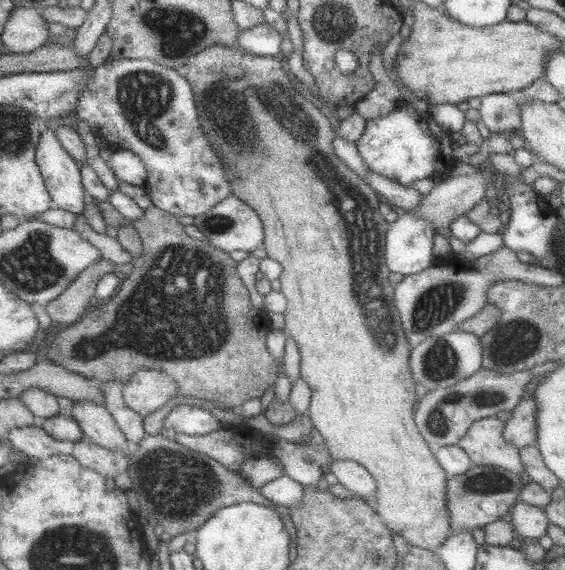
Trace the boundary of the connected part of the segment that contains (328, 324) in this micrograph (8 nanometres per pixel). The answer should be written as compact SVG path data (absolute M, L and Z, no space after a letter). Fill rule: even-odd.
M223 44L206 48L203 52L192 56L188 60L188 73L185 74L192 81L196 89L197 108L200 109L200 120L205 120L205 132L213 136L213 144L217 144L217 152L221 152L221 158L225 160L225 168L229 168L229 176L233 176L233 182L251 182L251 184L234 184L233 195L240 197L245 203L253 206L261 219L265 221L266 249L268 257L277 259L284 266L284 274L280 278L282 291L288 296L289 308L286 313L286 330L300 350L300 377L312 390L312 402L309 408L309 417L314 424L316 434L329 448L333 462L337 460L353 460L361 464L377 480L378 491L376 494L376 512L380 519L393 533L405 538L407 544L415 547L426 548L432 551L438 550L442 542L452 535L449 522L449 513L446 507L446 472L442 470L434 456L432 446L421 436L414 421L415 402L420 398L420 387L414 380L410 369L410 344L403 331L402 321L395 306L393 286L388 279L391 271L385 261L386 234L390 224L386 222L379 209L383 201L354 170L351 170L336 154L332 147L333 128L327 116L323 116L309 100L305 100L299 89L291 88L289 74L283 65L284 57L266 56L263 60L257 54L253 54L241 46L231 47ZM249 114L255 124L255 140L249 140ZM231 146L235 148L235 154L239 158L231 160Z

